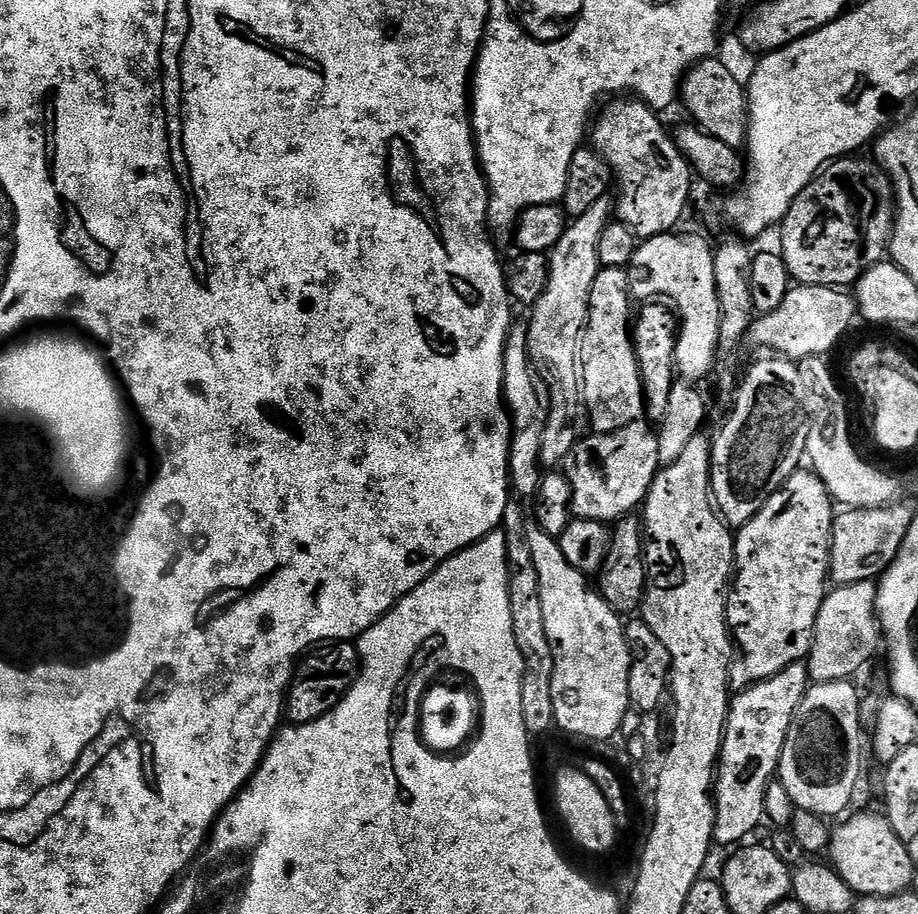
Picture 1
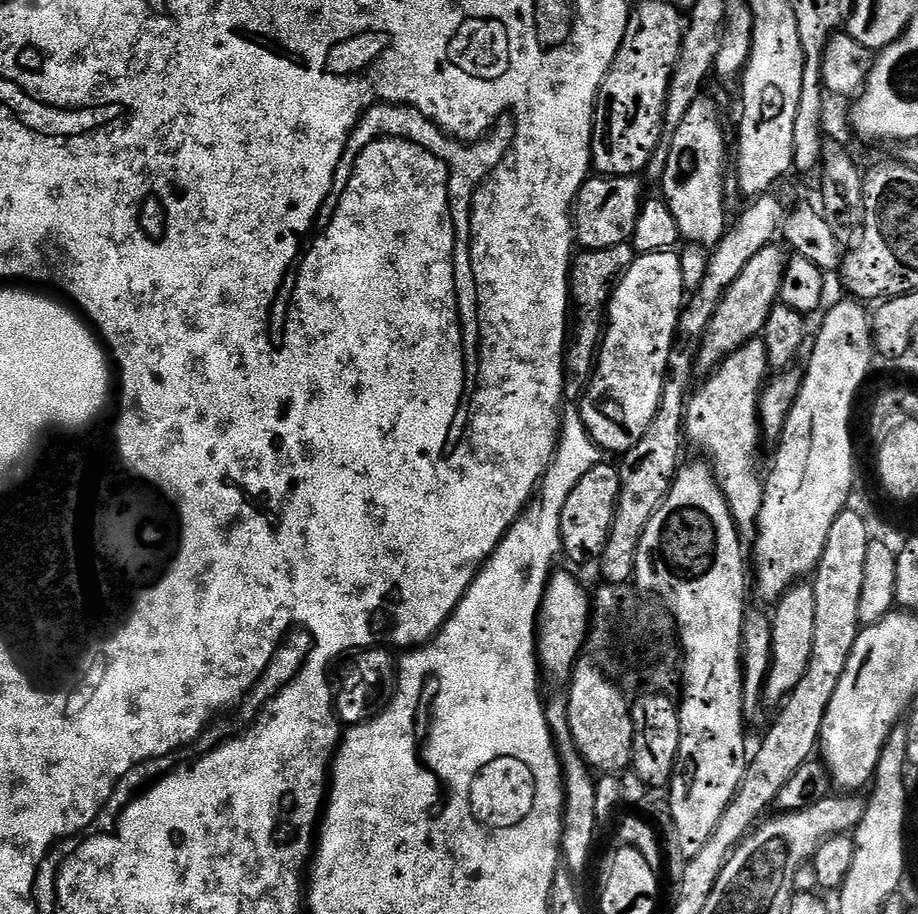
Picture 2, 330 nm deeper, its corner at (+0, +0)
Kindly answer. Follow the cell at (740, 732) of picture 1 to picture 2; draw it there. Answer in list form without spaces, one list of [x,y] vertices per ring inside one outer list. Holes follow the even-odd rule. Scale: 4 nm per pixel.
[[[801,582],[795,588],[776,601],[771,613],[772,621],[772,661],[768,663],[768,677],[764,680],[762,700],[774,706],[780,706],[784,700],[802,682],[806,666],[810,666],[810,654],[814,650],[814,590]]]

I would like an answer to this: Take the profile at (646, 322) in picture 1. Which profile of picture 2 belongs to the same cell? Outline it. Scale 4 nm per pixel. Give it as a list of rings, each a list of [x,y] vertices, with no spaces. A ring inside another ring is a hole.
[[[701,98],[693,102],[690,106],[690,110],[686,110],[686,118],[682,118],[682,122],[678,122],[676,128],[671,129],[670,136],[672,141],[666,144],[668,150],[668,161],[664,167],[664,175],[662,177],[662,183],[664,183],[664,192],[662,192],[662,198],[670,206],[670,214],[674,214],[674,222],[678,224],[678,230],[680,231],[681,241],[689,244],[700,244],[701,247],[711,250],[716,247],[716,244],[720,239],[724,237],[726,231],[726,220],[724,224],[724,171],[729,171],[730,168],[730,140],[724,137],[724,128],[720,125],[720,116],[716,113],[716,104],[712,100],[707,98]]]

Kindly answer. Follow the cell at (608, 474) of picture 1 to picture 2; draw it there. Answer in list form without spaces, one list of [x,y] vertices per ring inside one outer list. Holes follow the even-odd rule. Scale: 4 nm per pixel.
[[[779,243],[767,244],[750,262],[746,262],[746,270],[738,274],[734,286],[726,290],[718,310],[708,323],[708,329],[704,332],[704,338],[700,341],[700,351],[696,353],[694,368],[697,373],[711,374],[731,352],[736,352],[761,335],[768,321],[772,309],[780,300],[780,283],[784,277],[784,265],[786,263],[785,249]]]

